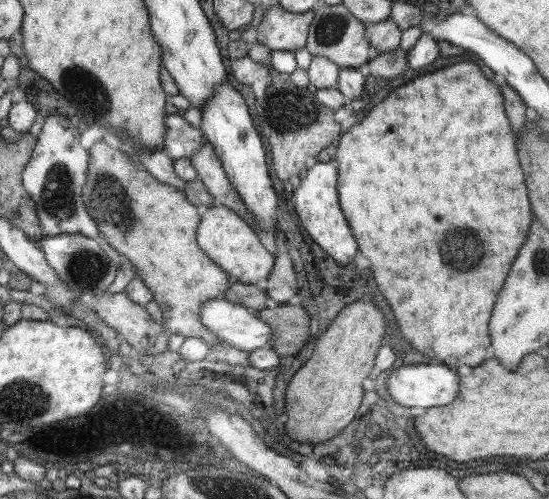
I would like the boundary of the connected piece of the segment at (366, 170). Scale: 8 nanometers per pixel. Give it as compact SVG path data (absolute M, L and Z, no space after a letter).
M454 63L450 67L416 77L408 81L406 85L396 87L382 103L378 103L372 111L368 111L366 117L350 127L346 133L338 137L338 140L332 162L338 165L337 188L338 197L341 197L342 213L346 214L347 221L352 221L354 237L358 237L358 251L370 261L370 271L374 275L374 281L378 283L378 289L390 303L396 323L400 327L399 331L404 331L404 337L410 341L410 345L417 353L428 355L428 357L432 357L434 353L434 357L442 364L454 368L459 365L468 365L471 368L477 366L484 359L486 349L491 344L488 339L488 319L490 319L490 313L493 313L492 307L494 307L496 295L509 273L512 259L518 253L518 247L524 243L528 225L531 224L526 187L524 187L524 179L522 179L522 171L520 171L520 163L518 163L518 155L514 147L514 137L512 137L508 119L504 115L500 89L492 81L488 81L474 63Z

